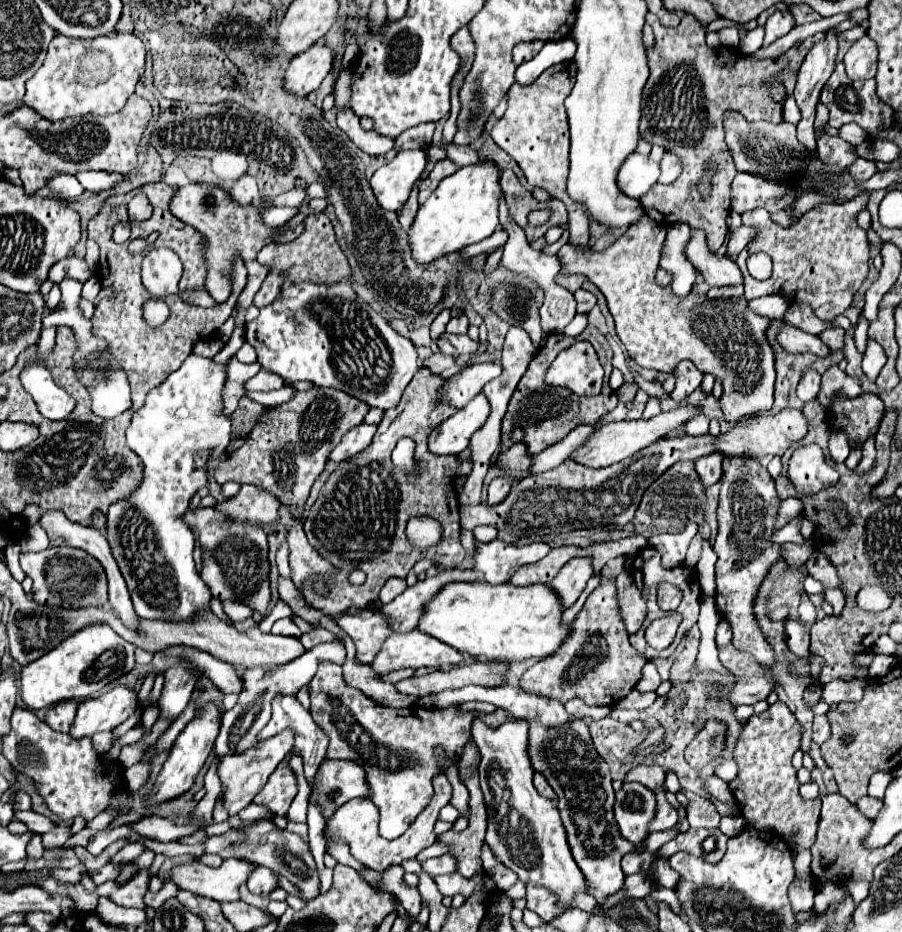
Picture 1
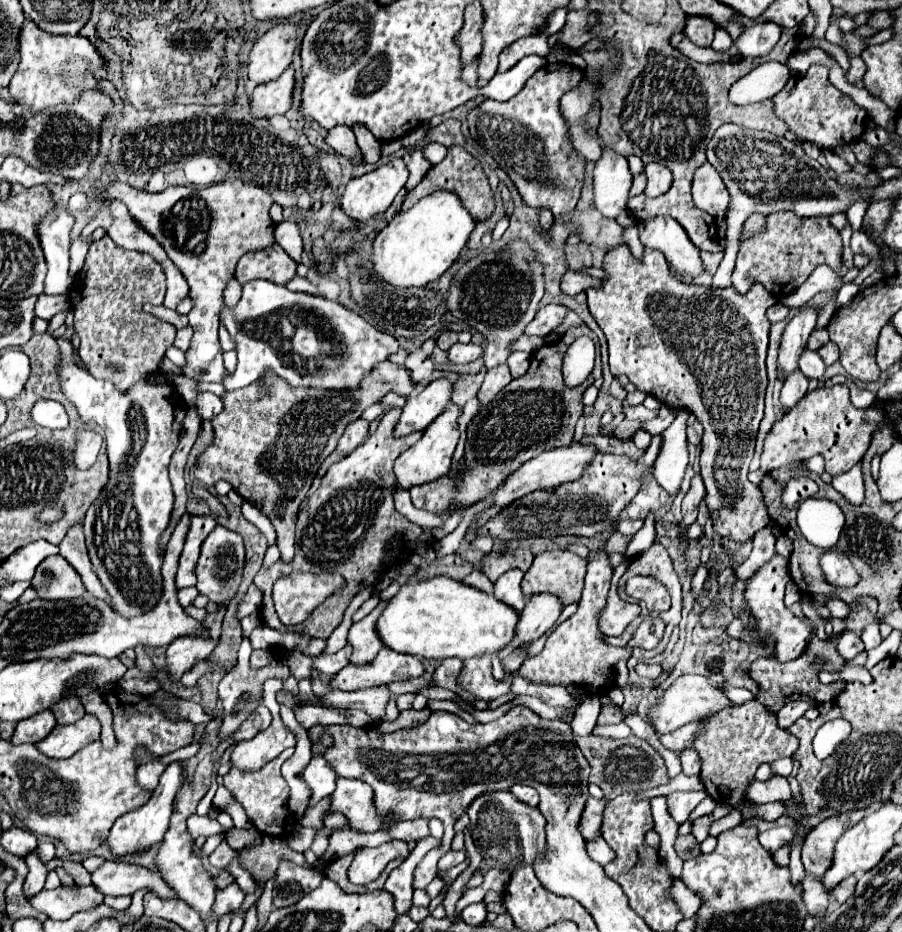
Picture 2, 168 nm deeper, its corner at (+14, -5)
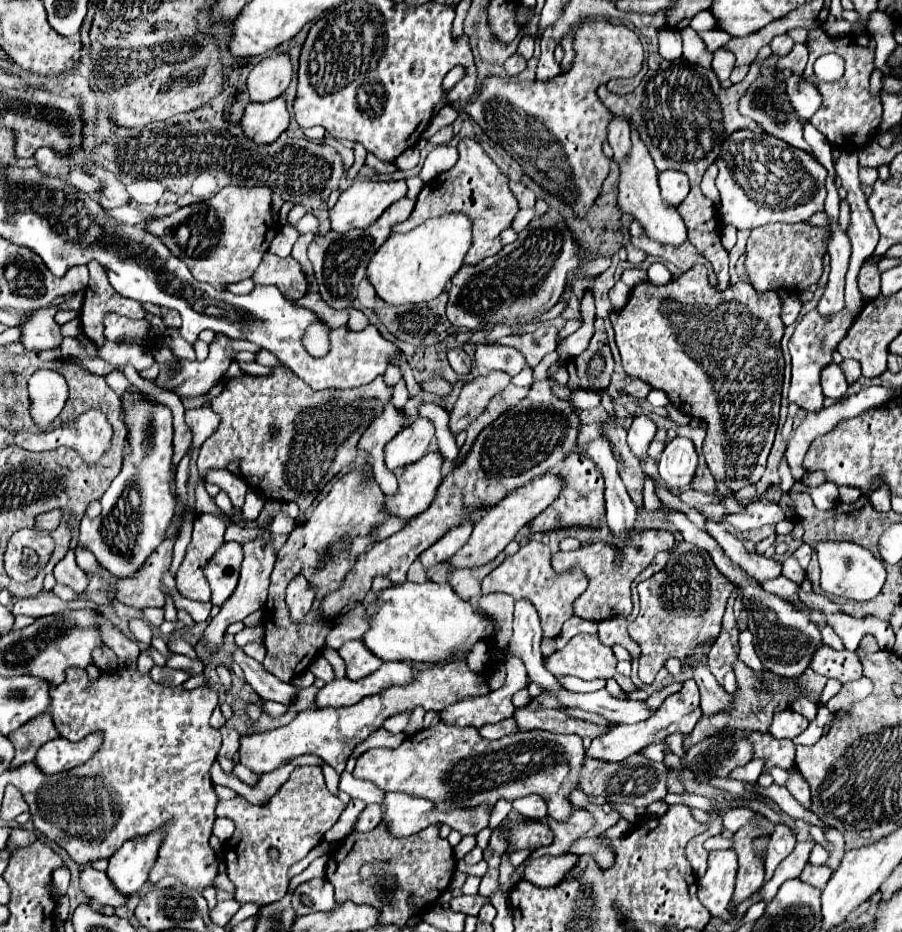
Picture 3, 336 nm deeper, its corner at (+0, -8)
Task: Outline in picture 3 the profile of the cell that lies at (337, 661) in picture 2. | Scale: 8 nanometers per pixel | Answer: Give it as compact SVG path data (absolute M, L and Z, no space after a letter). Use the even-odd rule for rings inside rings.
M318 655L318 657L312 661L310 671L312 671L318 679L322 679L324 683L330 683L330 681L334 679L334 669L332 669L332 665L330 665L322 655Z

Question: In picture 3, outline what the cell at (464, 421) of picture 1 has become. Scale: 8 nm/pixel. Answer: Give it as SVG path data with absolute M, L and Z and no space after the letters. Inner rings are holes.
M438 449L428 451L422 459L410 463L398 477L398 495L386 497L388 513L404 519L422 513L442 485L442 463L444 455Z

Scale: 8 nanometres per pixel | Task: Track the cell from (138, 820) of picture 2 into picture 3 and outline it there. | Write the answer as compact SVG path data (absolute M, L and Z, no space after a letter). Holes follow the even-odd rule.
M162 825L148 835L132 837L110 857L106 873L122 893L134 895L148 881L164 835L166 827Z

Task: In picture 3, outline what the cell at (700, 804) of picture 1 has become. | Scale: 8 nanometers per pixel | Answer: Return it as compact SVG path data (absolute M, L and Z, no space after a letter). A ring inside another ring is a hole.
M714 835L714 837L704 841L704 847L708 851L712 851L712 849L730 849L730 839L724 839L722 835Z

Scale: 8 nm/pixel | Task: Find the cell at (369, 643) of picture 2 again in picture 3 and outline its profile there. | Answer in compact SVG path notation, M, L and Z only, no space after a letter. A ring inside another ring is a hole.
M354 639L344 643L344 647L338 651L342 655L342 659L346 661L346 677L356 681L362 679L370 673L374 673L380 665L382 659L378 659L364 643L362 639Z

